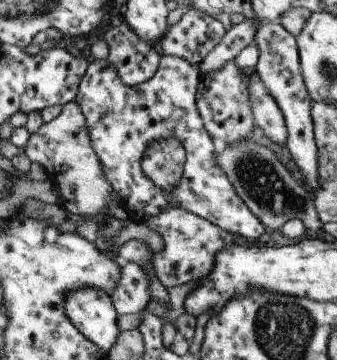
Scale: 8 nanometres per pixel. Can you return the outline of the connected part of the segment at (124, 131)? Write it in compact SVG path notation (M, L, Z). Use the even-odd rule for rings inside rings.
M161 55L152 78L130 86L119 79L106 59L89 59L73 101L85 118L92 150L100 161L103 177L115 192L117 202L127 211L128 219L145 223L165 209L180 207L210 221L239 241L251 243L266 229L246 208L215 162L212 138L196 110L198 77L196 65L181 58ZM158 133L164 137L176 137L185 150L181 177L171 191L155 187L140 166L142 155Z

